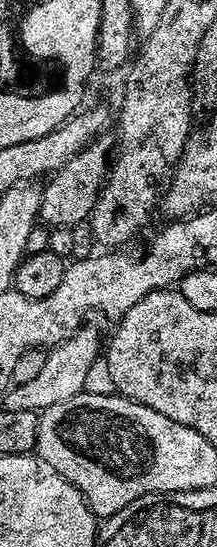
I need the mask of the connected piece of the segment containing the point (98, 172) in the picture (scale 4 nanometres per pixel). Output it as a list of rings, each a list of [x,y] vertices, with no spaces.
[[[93,141],[87,147],[83,147],[66,165],[52,172],[43,184],[40,193],[40,216],[41,224],[48,223],[49,228],[53,227],[75,227],[77,223],[83,223],[92,214],[100,191],[104,187],[104,181],[108,178],[110,166],[110,147],[101,141]]]

